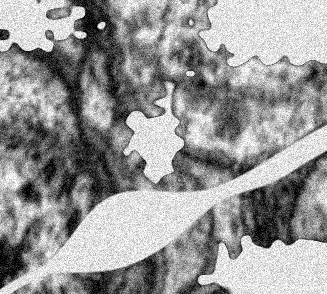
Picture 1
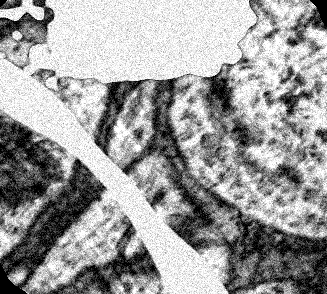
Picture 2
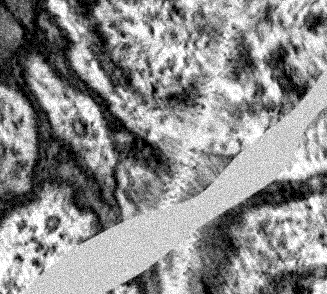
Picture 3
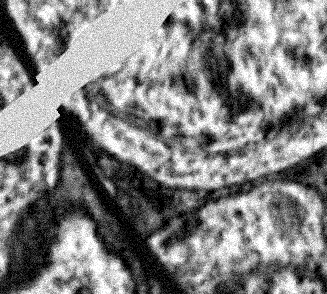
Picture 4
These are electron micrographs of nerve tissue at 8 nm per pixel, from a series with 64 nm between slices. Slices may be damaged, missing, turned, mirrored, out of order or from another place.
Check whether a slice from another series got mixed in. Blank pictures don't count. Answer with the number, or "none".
none

